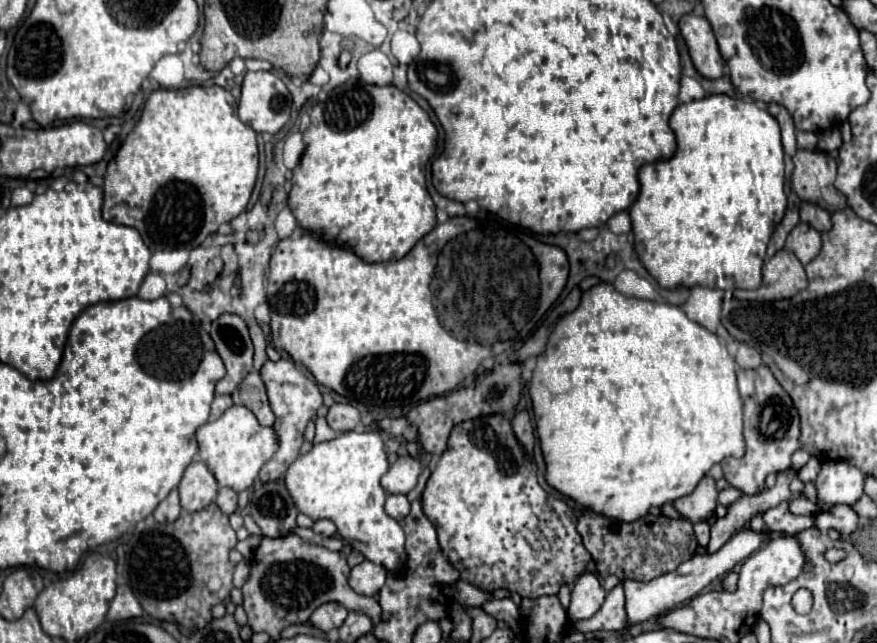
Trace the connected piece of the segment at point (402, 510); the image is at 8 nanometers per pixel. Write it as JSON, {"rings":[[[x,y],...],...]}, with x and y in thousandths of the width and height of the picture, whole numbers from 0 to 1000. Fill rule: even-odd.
{"rings":[[[444,770],[441,773],[441,782],[439,782],[439,795],[450,807],[450,810],[457,810],[466,801],[466,779],[462,770]]]}

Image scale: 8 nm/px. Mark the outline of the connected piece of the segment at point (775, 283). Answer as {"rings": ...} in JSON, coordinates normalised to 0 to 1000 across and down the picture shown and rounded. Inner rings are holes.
{"rings":[[[888,390],[870,412],[870,443],[859,453],[840,449],[840,465],[854,468],[886,468],[902,465],[920,446],[920,428],[911,403],[902,390]]]}

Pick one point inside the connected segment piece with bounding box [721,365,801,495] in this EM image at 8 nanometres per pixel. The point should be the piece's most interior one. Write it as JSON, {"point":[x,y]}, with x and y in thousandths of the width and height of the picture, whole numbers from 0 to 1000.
{"point":[879,656]}

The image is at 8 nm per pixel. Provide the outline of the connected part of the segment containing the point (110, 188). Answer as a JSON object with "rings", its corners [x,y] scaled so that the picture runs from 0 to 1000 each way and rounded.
{"rings":[[[247,132],[179,138],[170,148],[163,179],[140,219],[131,247],[120,266],[117,341],[154,353],[172,390],[222,387],[250,350],[275,334],[284,316],[295,266],[293,207],[270,179],[268,151]]]}

